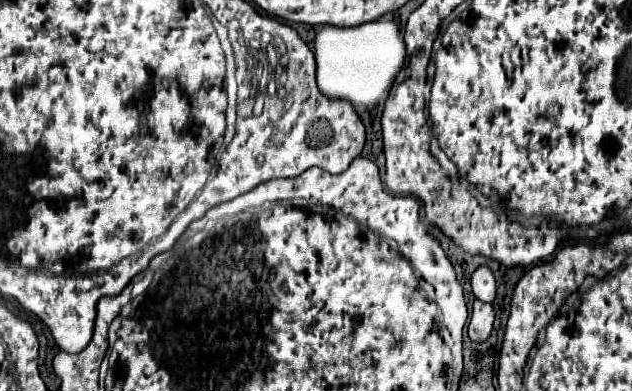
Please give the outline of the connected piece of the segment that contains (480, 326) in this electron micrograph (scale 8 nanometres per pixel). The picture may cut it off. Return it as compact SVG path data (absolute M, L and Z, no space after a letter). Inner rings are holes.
M475 300L471 320L469 320L469 328L467 328L469 338L473 342L485 342L493 330L493 320L495 320L493 306L485 304L481 300Z

